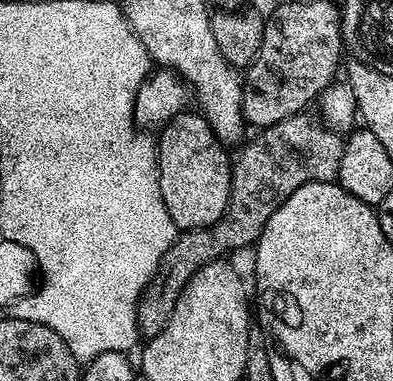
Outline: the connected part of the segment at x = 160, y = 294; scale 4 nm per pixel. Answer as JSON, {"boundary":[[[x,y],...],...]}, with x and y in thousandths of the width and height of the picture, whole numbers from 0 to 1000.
{"boundary":[[[791,299],[738,304],[695,331],[651,344],[649,360],[639,370],[631,365],[606,391],[608,412],[595,412],[588,507],[567,570],[529,598],[458,606],[440,646],[420,656],[344,808],[344,843],[366,895],[387,892],[420,866],[440,824],[440,803],[450,803],[450,782],[491,719],[511,709],[511,698],[570,680],[580,669],[575,661],[598,661],[626,640],[628,648],[646,643],[669,612],[674,583],[684,583],[700,549],[725,530],[725,520],[735,520],[735,509],[746,509],[746,499],[784,478],[850,475],[860,465],[875,360],[819,312],[799,315],[781,302]]]}

